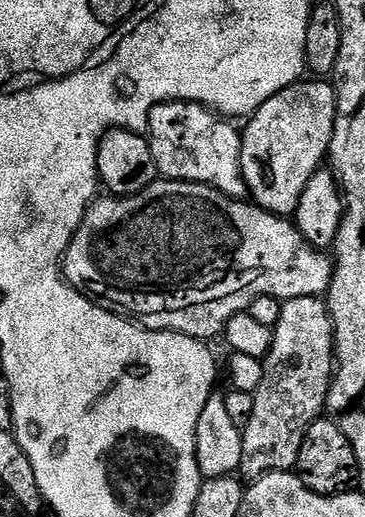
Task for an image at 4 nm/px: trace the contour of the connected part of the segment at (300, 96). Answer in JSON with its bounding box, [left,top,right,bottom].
[241,80,335,215]

